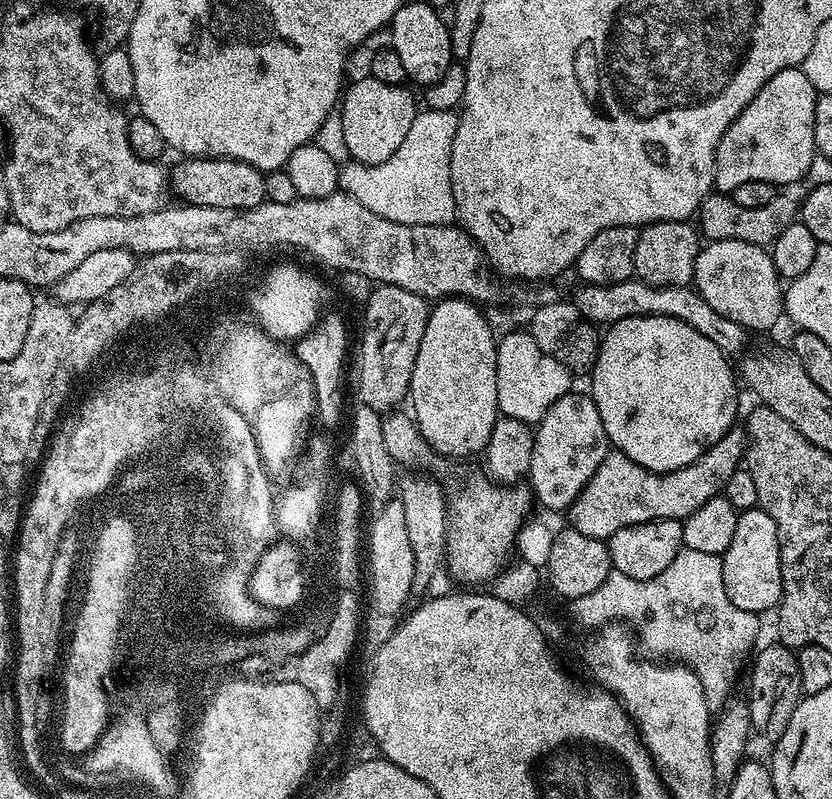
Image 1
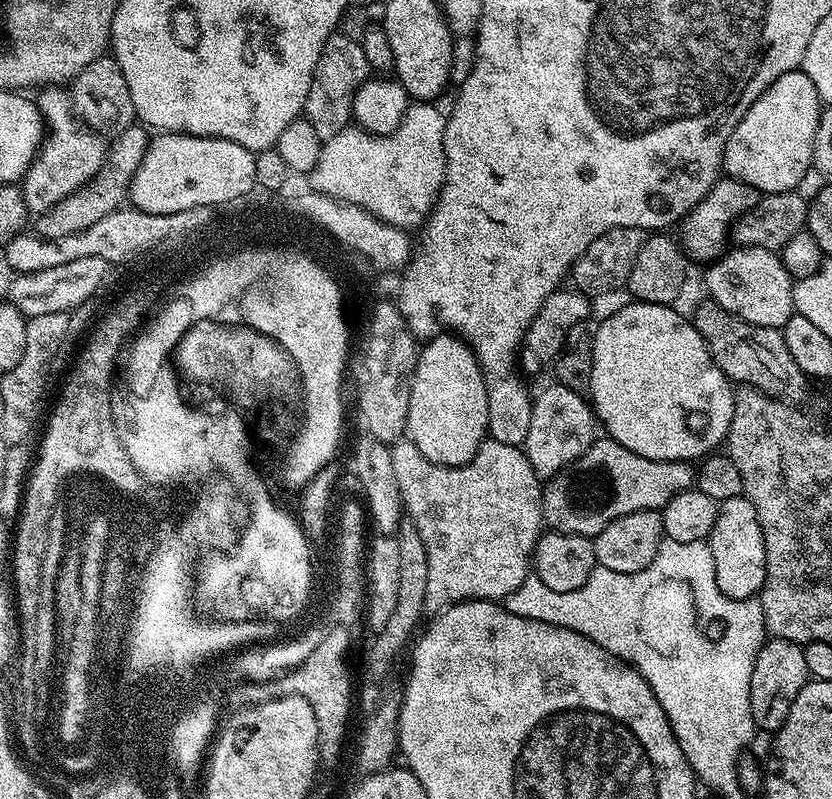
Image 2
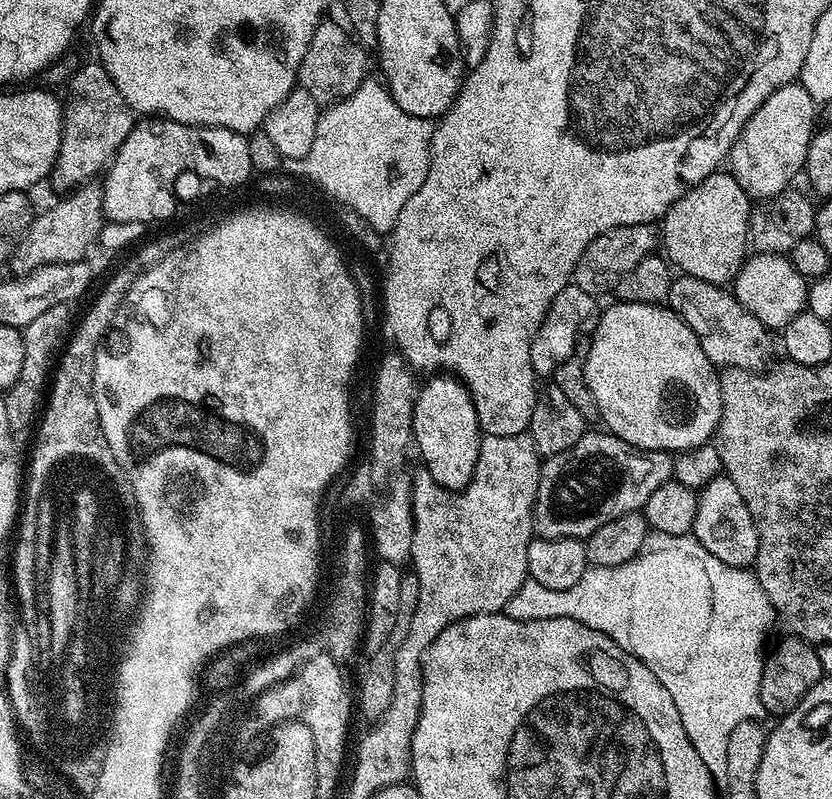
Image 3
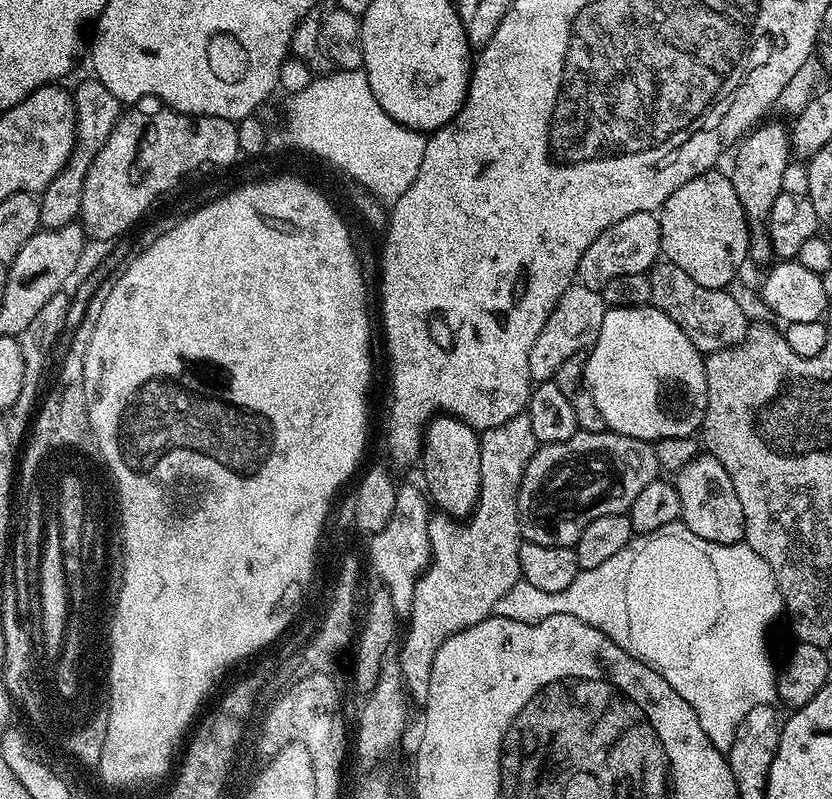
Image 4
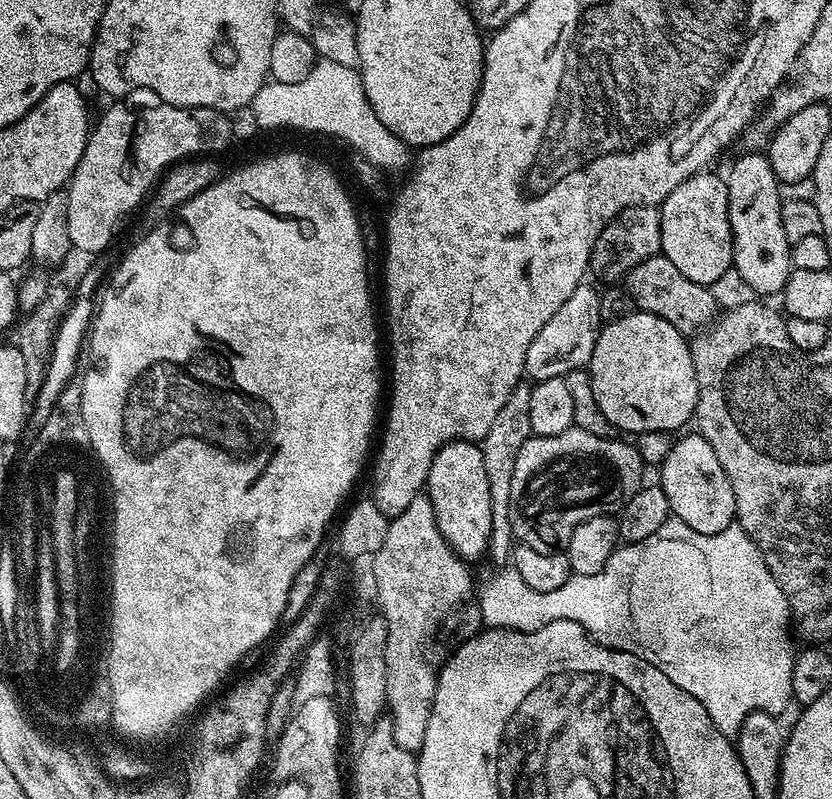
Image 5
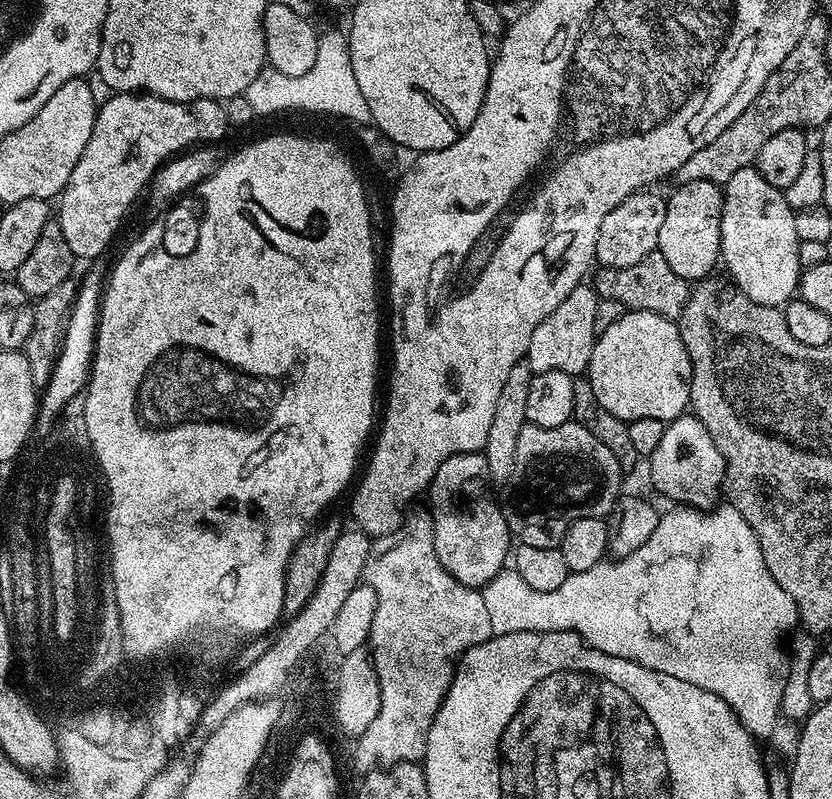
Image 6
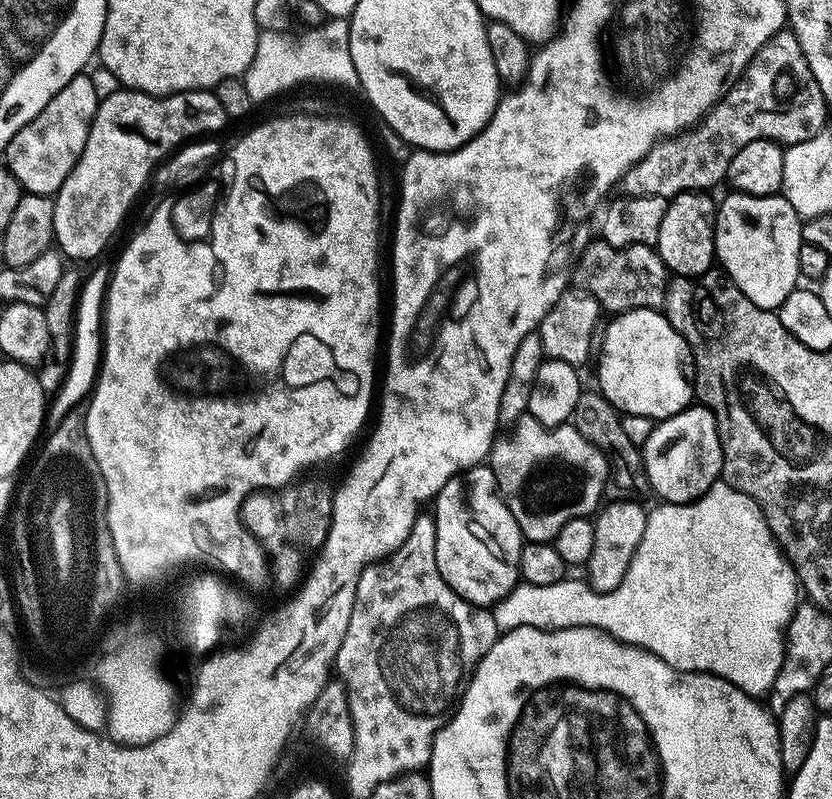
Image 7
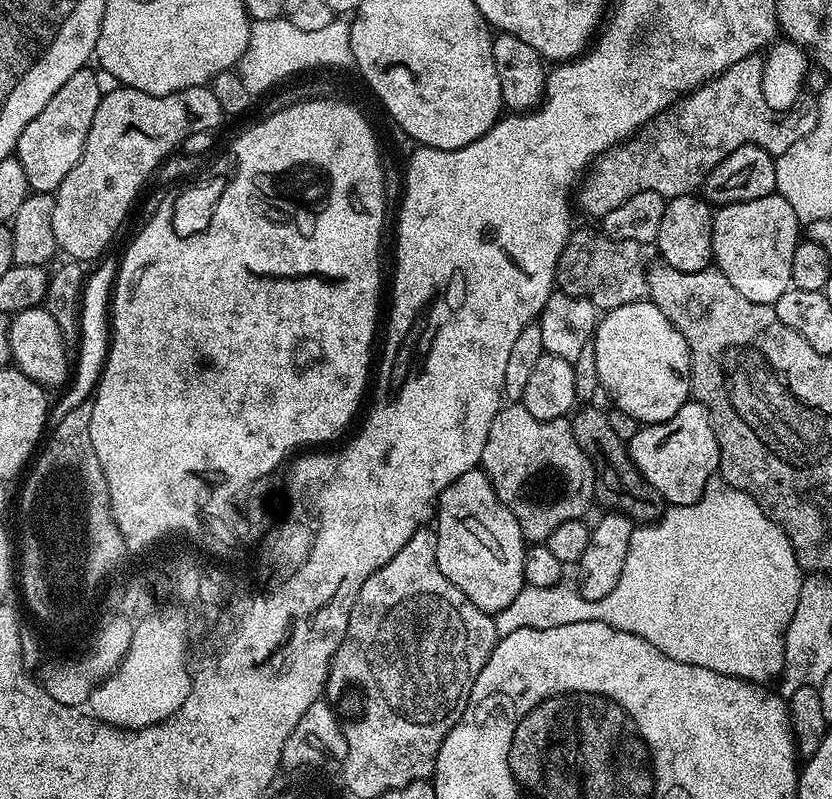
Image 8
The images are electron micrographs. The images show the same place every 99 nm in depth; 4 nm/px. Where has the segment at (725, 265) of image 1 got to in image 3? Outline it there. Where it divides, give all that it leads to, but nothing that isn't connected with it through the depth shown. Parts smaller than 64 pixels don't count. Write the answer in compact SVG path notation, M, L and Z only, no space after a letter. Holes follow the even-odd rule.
M756 252L745 259L740 273L730 285L730 291L740 305L750 310L750 314L754 314L754 318L758 318L758 322L762 322L765 328L783 330L790 318L805 311L809 287L809 281L798 274L798 270L794 270L787 255Z

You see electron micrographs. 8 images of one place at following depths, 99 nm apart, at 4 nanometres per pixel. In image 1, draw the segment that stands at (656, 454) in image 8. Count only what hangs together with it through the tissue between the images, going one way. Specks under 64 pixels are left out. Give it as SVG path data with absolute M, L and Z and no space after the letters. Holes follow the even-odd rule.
M745 508L737 515L734 538L730 538L730 546L722 554L722 582L730 602L734 602L738 610L765 614L779 605L782 570L778 530L774 526L774 518L770 518L763 508Z

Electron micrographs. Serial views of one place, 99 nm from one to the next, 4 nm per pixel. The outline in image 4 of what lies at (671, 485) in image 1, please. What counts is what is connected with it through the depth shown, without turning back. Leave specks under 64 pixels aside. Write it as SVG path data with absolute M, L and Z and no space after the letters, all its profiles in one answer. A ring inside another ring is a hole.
M579 430L566 442L540 444L526 466L522 486L518 494L520 534L529 544L538 546L562 546L570 548L582 538L582 530L594 522L594 518L606 518L606 514L625 514L632 507L634 498L661 475L653 445L647 440L630 438L617 432L581 432Z

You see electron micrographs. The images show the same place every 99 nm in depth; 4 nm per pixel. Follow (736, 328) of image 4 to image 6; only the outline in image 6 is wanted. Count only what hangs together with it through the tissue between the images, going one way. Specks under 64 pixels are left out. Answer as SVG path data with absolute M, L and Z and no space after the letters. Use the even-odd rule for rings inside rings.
M659 250L642 258L642 262L634 262L634 266L601 267L599 271L594 281L597 296L620 302L625 310L653 312L662 318L675 321L688 301L689 281L683 280L678 274L674 274L674 270L670 270L670 265L666 258L662 258Z

